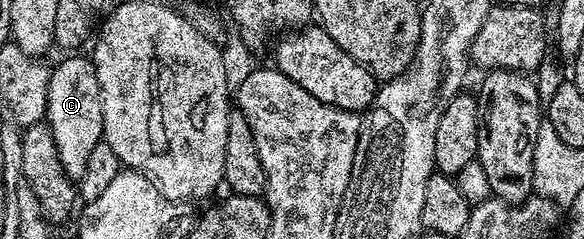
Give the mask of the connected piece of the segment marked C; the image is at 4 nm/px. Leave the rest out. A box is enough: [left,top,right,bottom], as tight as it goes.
[46,56,103,180]

